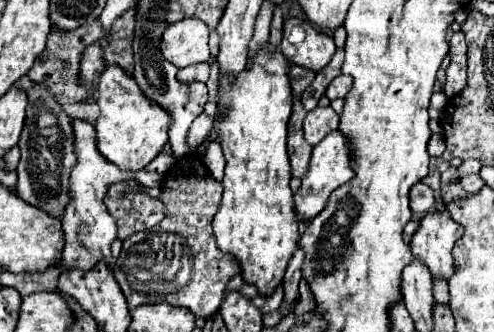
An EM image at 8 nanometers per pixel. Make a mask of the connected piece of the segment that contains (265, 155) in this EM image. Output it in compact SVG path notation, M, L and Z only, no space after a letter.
M268 48L260 50L254 58L250 70L238 74L234 82L220 80L218 104L228 106L228 114L218 122L220 144L226 156L226 174L222 180L224 194L220 202L220 210L212 220L216 246L220 252L230 254L240 264L240 274L246 284L258 288L262 296L270 296L284 278L286 262L290 254L294 254L294 246L298 242L298 222L294 220L292 208L292 190L290 190L290 162L286 154L286 126L292 112L292 90L288 72L290 62L282 56L282 52L268 54Z

